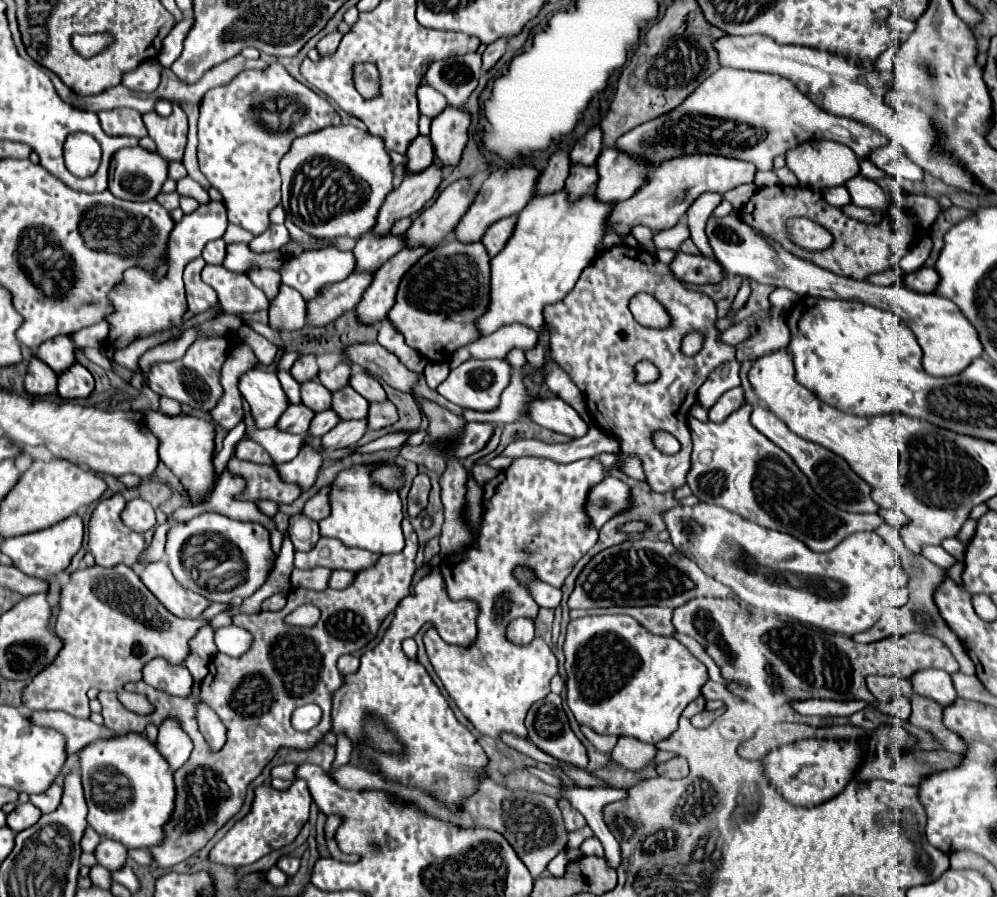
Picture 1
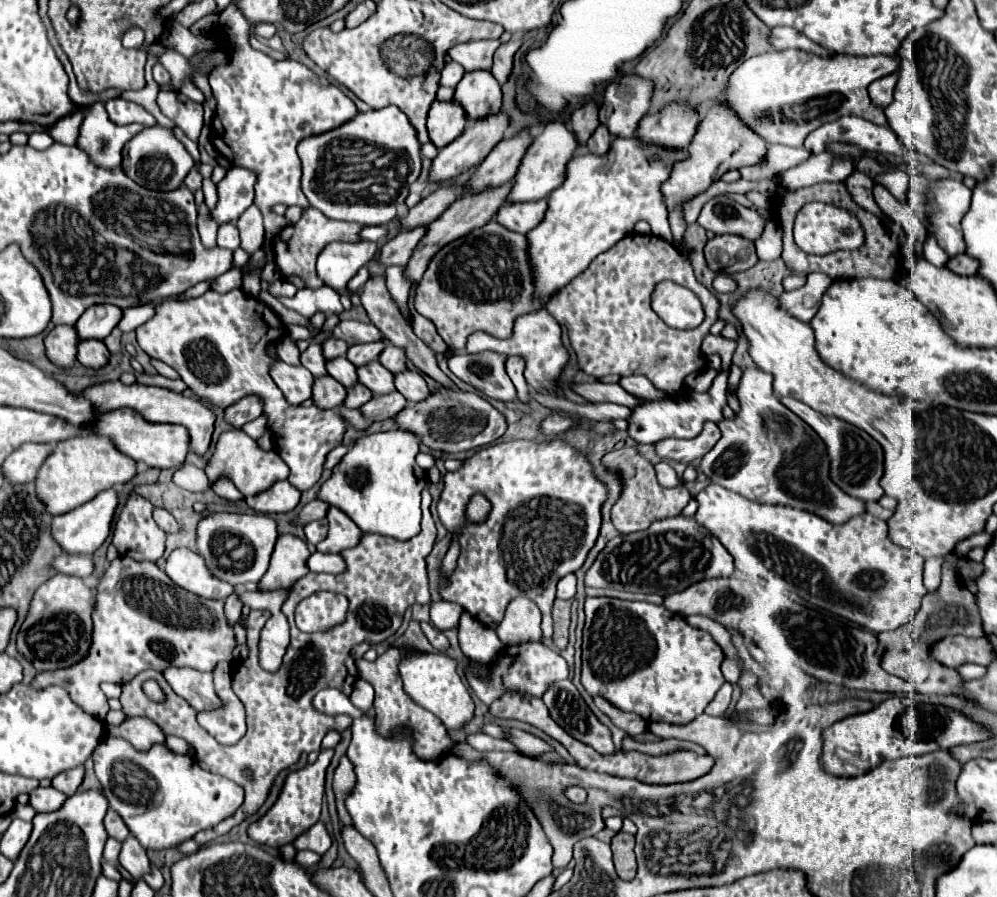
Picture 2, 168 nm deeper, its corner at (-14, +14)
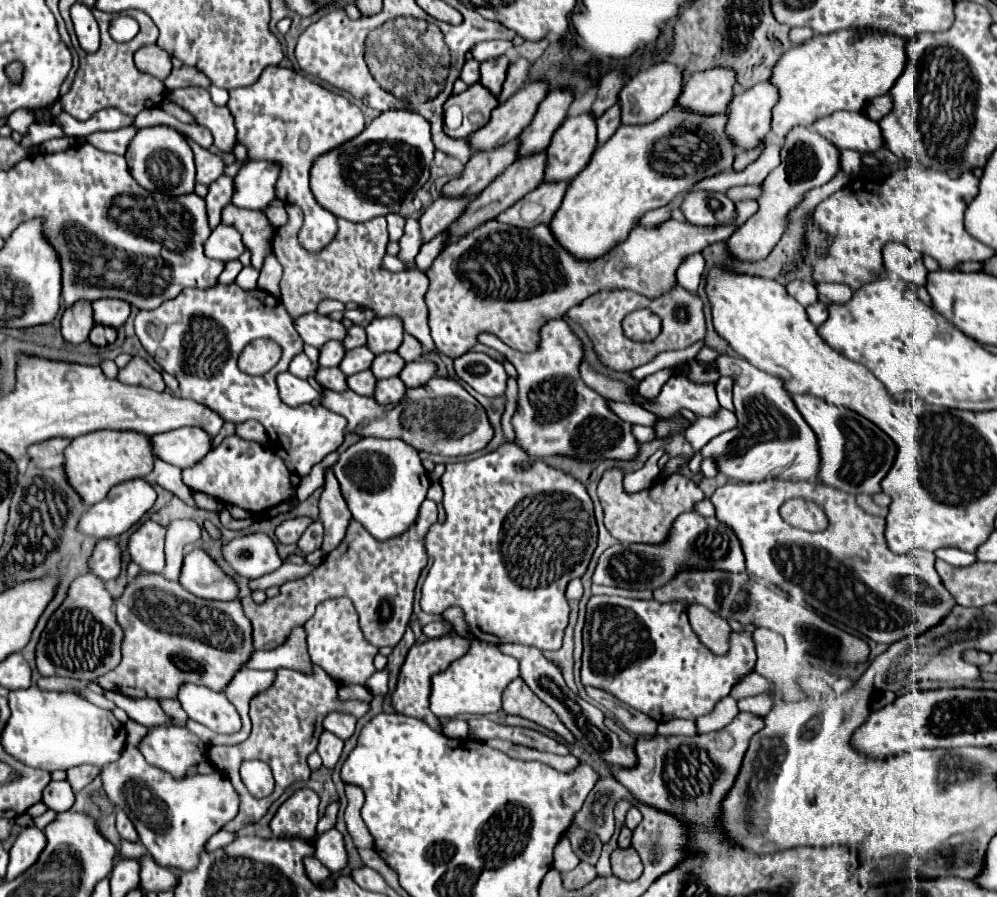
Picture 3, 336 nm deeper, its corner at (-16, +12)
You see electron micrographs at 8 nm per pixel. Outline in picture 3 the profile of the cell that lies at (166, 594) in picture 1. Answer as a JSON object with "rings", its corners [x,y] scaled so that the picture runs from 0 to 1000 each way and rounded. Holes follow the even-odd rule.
{"rings":[[[195,613],[185,620],[181,651],[207,669],[235,669],[239,664],[237,649],[227,642],[205,613]]]}

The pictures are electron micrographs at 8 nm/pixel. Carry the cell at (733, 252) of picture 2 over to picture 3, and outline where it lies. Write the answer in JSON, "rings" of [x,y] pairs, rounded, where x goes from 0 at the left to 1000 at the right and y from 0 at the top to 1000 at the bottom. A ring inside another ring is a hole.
{"rings":[[[806,140],[792,145],[784,158],[784,183],[776,187],[774,194],[766,201],[766,219],[760,223],[762,234],[744,252],[740,252],[740,256],[728,268],[730,283],[744,292],[762,292],[762,288],[768,288],[788,254],[790,234],[794,234],[812,210],[828,205],[841,192],[841,172],[843,169],[839,163],[835,163],[822,149]]]}

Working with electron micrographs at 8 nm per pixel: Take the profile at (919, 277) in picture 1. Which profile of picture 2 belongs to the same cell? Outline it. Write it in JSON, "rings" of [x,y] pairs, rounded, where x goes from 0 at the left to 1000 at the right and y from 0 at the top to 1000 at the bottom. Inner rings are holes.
{"rings":[[[965,283],[965,285],[957,285],[957,288],[953,288],[951,299],[953,299],[955,303],[963,305],[963,308],[975,308],[975,305],[981,303],[983,292],[981,292],[979,288],[971,285],[971,283]]]}

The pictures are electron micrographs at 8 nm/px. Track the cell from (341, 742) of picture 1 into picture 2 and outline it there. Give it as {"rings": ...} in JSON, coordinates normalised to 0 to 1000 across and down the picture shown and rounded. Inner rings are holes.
{"rings":[[[359,756],[357,763],[355,763],[355,769],[351,774],[351,780],[355,783],[357,789],[363,789],[365,794],[369,794],[373,789],[373,783],[375,783],[375,767],[371,760]]]}

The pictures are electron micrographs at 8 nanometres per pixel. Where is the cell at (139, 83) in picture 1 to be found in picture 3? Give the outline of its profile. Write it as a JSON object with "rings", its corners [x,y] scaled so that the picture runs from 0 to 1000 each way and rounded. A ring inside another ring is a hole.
{"rings":[[[183,74],[183,76],[173,76],[170,86],[164,90],[164,96],[169,101],[178,98],[189,98],[189,96],[209,98],[211,89],[203,80],[199,80],[197,76]]]}

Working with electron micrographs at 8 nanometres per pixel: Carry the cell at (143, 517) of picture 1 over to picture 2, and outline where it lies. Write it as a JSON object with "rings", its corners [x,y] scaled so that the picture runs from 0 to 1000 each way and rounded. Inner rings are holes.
{"rings":[[[156,566],[154,569],[154,580],[156,580],[156,584],[166,593],[166,595],[179,595],[183,589],[181,589],[181,584],[179,584],[179,580],[169,571],[169,569],[164,569],[164,566]]]}

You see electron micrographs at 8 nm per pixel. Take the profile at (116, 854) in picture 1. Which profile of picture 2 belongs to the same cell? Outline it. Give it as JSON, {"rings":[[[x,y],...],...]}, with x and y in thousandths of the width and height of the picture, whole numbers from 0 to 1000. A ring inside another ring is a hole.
{"rings":[[[128,932],[128,936],[122,939],[120,963],[134,977],[134,981],[142,981],[142,977],[150,972],[150,959],[146,954],[146,948],[138,941],[134,932]]]}

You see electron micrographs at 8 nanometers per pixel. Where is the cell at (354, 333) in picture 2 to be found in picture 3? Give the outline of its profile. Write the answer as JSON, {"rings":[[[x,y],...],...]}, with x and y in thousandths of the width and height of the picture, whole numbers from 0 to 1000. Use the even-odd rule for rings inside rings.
{"rings":[[[309,348],[301,355],[295,355],[295,366],[307,384],[317,388],[323,388],[331,379],[343,379],[345,372],[349,372],[349,366],[343,359],[331,357],[317,348]]]}

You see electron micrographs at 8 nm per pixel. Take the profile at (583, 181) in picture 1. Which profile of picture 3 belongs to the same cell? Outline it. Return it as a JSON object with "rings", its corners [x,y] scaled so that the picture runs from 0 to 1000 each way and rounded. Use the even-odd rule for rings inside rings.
{"rings":[[[620,116],[614,118],[612,123],[608,123],[602,132],[600,132],[600,161],[606,161],[622,140],[622,120]]]}

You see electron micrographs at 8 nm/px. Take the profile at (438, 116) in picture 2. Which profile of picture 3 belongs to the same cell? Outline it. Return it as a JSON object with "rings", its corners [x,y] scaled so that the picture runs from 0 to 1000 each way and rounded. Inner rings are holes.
{"rings":[[[473,94],[467,103],[451,107],[445,118],[451,118],[451,116],[457,116],[457,118],[463,120],[465,134],[463,134],[461,143],[445,145],[445,147],[449,147],[451,154],[467,154],[469,149],[483,143],[489,136],[491,125],[497,120],[499,111],[485,96]]]}

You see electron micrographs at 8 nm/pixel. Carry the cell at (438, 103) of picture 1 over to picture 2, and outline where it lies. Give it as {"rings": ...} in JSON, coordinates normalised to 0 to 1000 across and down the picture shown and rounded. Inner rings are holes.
{"rings":[[[449,67],[449,71],[445,74],[445,78],[443,78],[443,87],[441,87],[441,94],[443,96],[457,96],[461,89],[463,89],[463,85],[467,82],[467,78],[459,71],[459,69],[455,69],[455,67]]]}

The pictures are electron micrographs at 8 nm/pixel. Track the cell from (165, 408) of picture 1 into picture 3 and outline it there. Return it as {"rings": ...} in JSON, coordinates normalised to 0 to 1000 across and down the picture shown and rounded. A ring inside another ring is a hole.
{"rings":[[[138,397],[132,399],[126,410],[120,412],[118,424],[122,424],[124,428],[144,430],[144,433],[150,433],[156,437],[162,437],[166,433],[162,417],[156,410],[152,410],[144,399],[138,399]]]}

